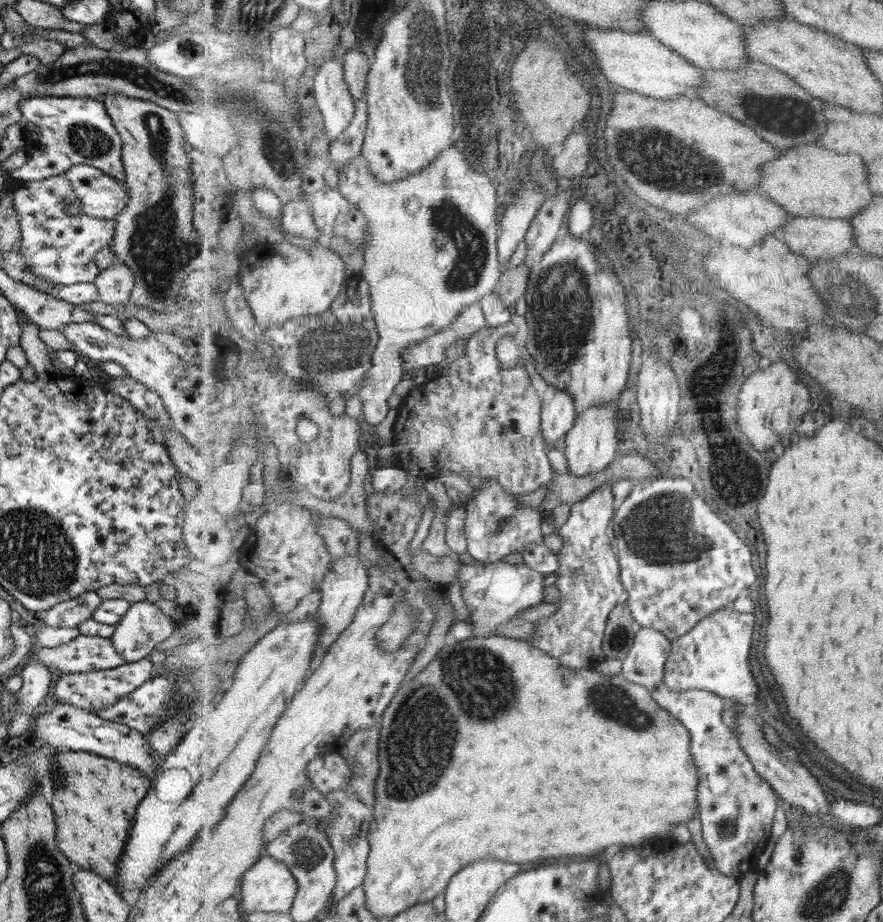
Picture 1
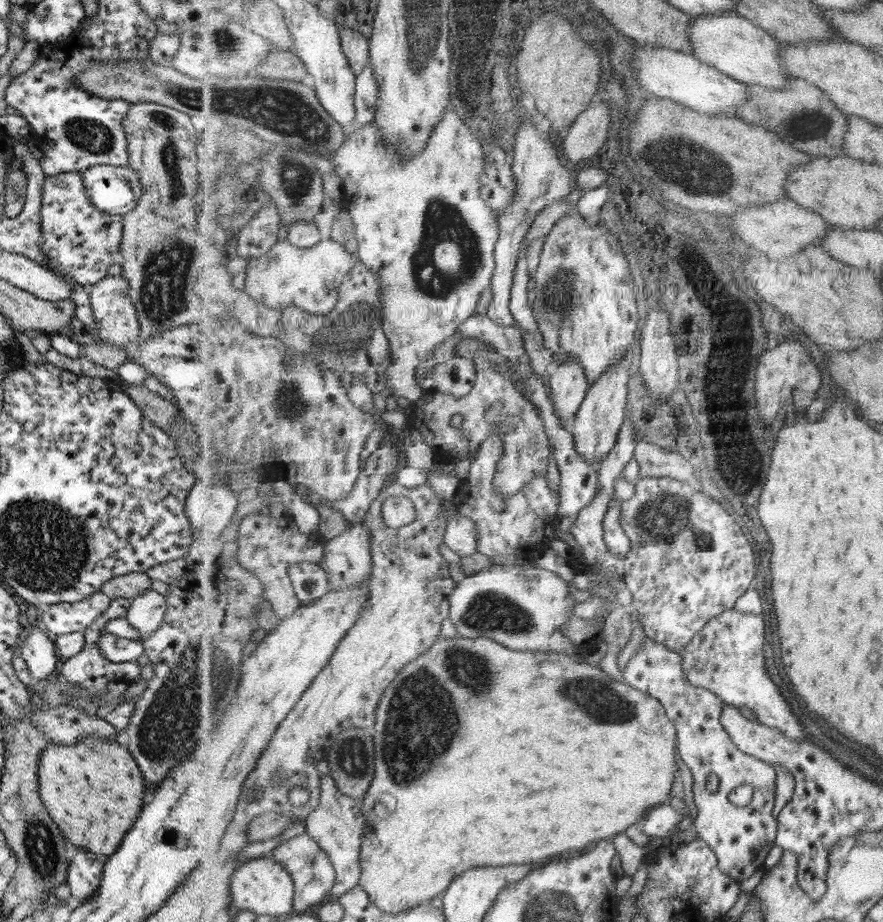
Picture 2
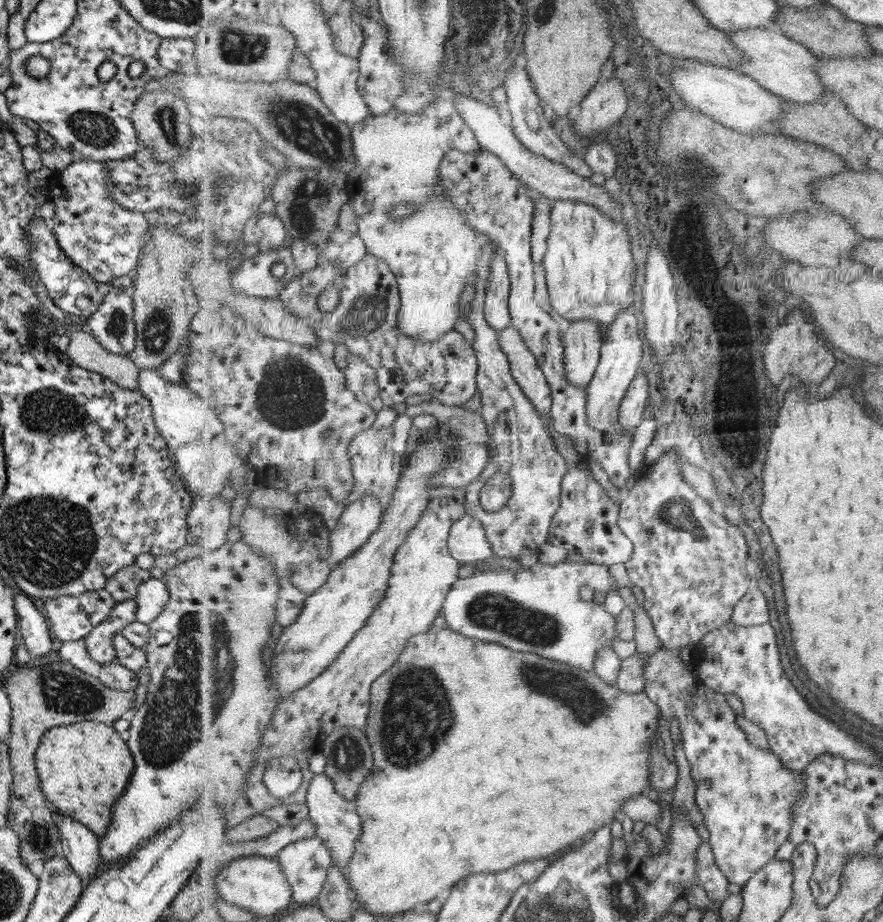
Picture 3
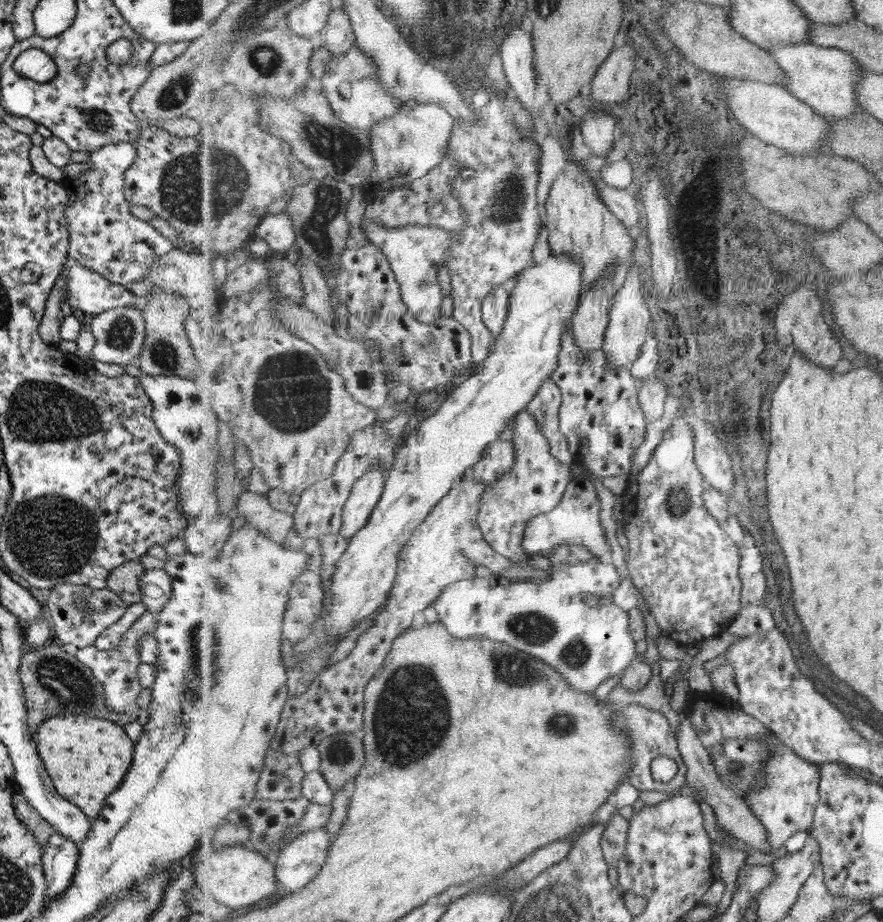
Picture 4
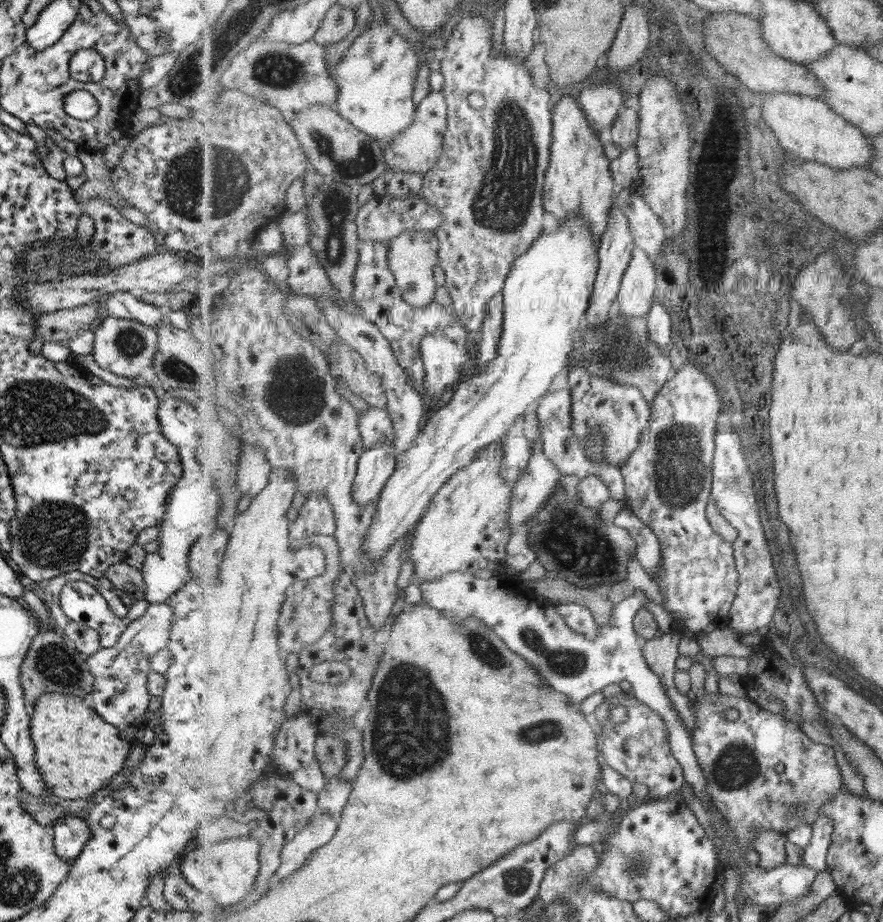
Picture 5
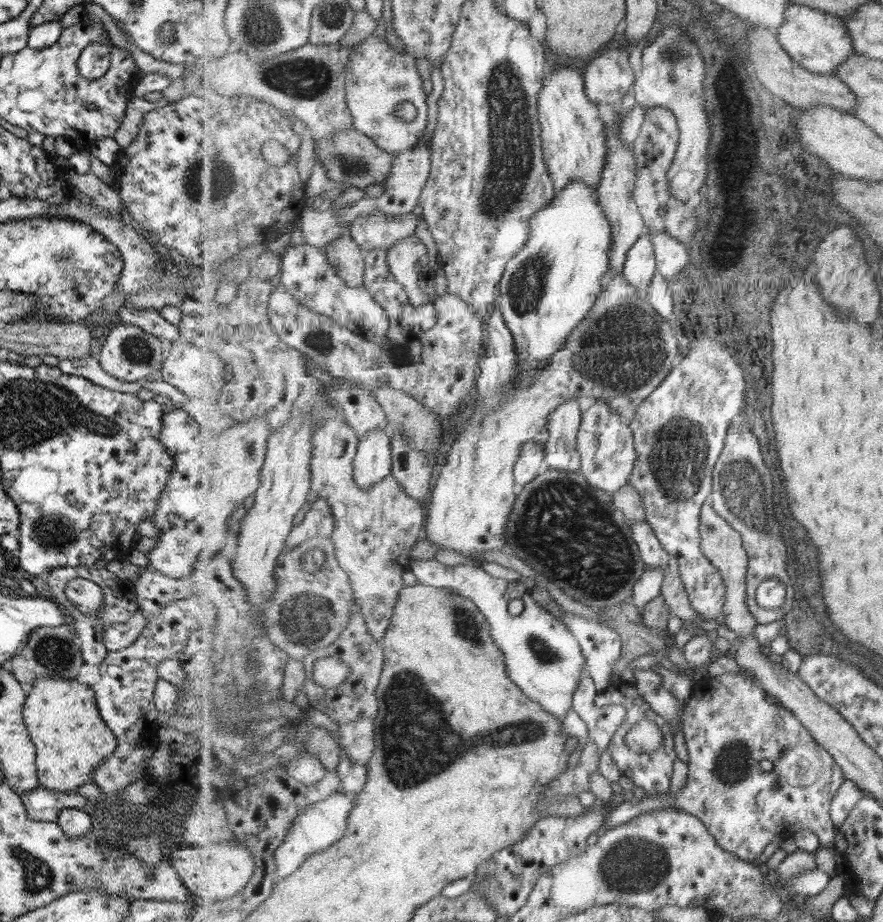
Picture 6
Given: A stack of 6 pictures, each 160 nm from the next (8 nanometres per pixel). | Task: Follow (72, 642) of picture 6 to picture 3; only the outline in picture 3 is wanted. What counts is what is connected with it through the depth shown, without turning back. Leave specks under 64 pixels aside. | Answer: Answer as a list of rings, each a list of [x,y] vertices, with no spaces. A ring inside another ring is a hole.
[[[39,661],[26,664],[14,664],[9,669],[9,678],[3,680],[3,688],[10,705],[10,734],[8,736],[7,749],[10,762],[10,772],[12,781],[10,784],[9,805],[7,810],[7,824],[17,834],[19,839],[19,854],[24,865],[27,867],[35,860],[42,861],[48,859],[54,854],[59,854],[60,838],[52,820],[49,809],[45,809],[45,799],[41,791],[37,789],[37,773],[34,765],[35,749],[39,745],[41,736],[56,726],[81,722],[84,720],[102,722],[110,725],[112,722],[119,720],[125,712],[133,708],[135,694],[133,691],[113,691],[102,686],[97,679],[89,676],[74,668],[64,661]]]

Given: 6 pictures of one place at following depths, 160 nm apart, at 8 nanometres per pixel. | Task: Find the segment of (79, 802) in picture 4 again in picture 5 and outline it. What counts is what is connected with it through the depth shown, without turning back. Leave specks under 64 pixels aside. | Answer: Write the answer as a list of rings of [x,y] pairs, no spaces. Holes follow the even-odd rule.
[[[41,694],[33,706],[29,719],[29,733],[34,750],[34,764],[42,776],[44,787],[52,798],[65,801],[84,799],[105,788],[121,770],[123,761],[130,752],[131,744],[121,737],[121,733],[112,724],[107,724],[91,708],[87,708],[83,698],[65,694]]]

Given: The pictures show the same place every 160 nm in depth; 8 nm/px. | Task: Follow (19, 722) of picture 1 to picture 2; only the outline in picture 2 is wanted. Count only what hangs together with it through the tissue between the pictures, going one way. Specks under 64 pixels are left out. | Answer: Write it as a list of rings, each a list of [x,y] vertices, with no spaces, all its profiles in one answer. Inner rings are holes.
[[[34,624],[17,653],[24,660],[32,682],[43,681],[55,668],[54,644]]]

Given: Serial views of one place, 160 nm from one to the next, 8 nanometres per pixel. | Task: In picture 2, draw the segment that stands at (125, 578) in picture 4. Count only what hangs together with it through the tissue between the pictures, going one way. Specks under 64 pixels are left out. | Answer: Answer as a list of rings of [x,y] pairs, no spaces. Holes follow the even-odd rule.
[[[130,572],[106,580],[100,591],[110,598],[133,599],[150,588],[151,580],[144,572]]]

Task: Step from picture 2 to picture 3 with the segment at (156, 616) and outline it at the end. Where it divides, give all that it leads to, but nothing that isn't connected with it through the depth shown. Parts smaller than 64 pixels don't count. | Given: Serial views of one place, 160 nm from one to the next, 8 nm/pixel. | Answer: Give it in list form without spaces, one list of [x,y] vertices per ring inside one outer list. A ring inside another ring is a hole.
[[[149,577],[141,581],[134,596],[136,604],[134,620],[148,625],[162,610],[168,599],[168,592],[162,579]]]

